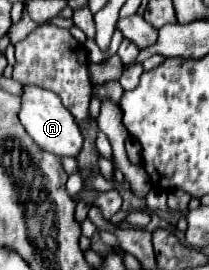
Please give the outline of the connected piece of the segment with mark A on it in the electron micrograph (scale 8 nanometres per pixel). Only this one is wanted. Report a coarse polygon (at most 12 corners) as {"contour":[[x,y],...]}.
{"contour":[[25,85],[19,119],[57,157],[81,153],[81,127],[55,93]]}

